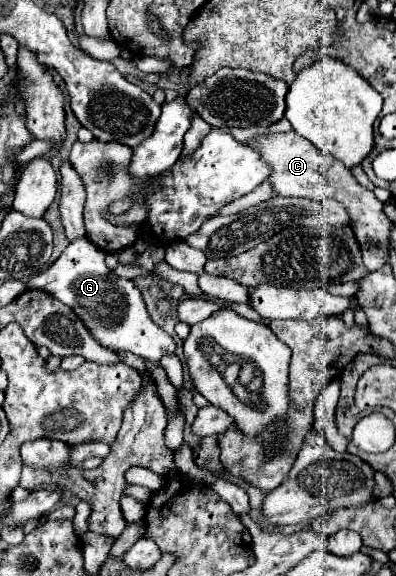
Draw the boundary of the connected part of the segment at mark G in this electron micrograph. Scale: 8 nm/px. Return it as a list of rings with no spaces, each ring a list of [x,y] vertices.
[[[87,237],[73,239],[61,257],[47,271],[33,277],[27,287],[47,291],[61,303],[73,307],[91,335],[111,351],[131,351],[151,363],[159,363],[163,355],[175,353],[175,339],[153,323],[139,289],[129,279],[113,275],[105,265],[105,253]]]

